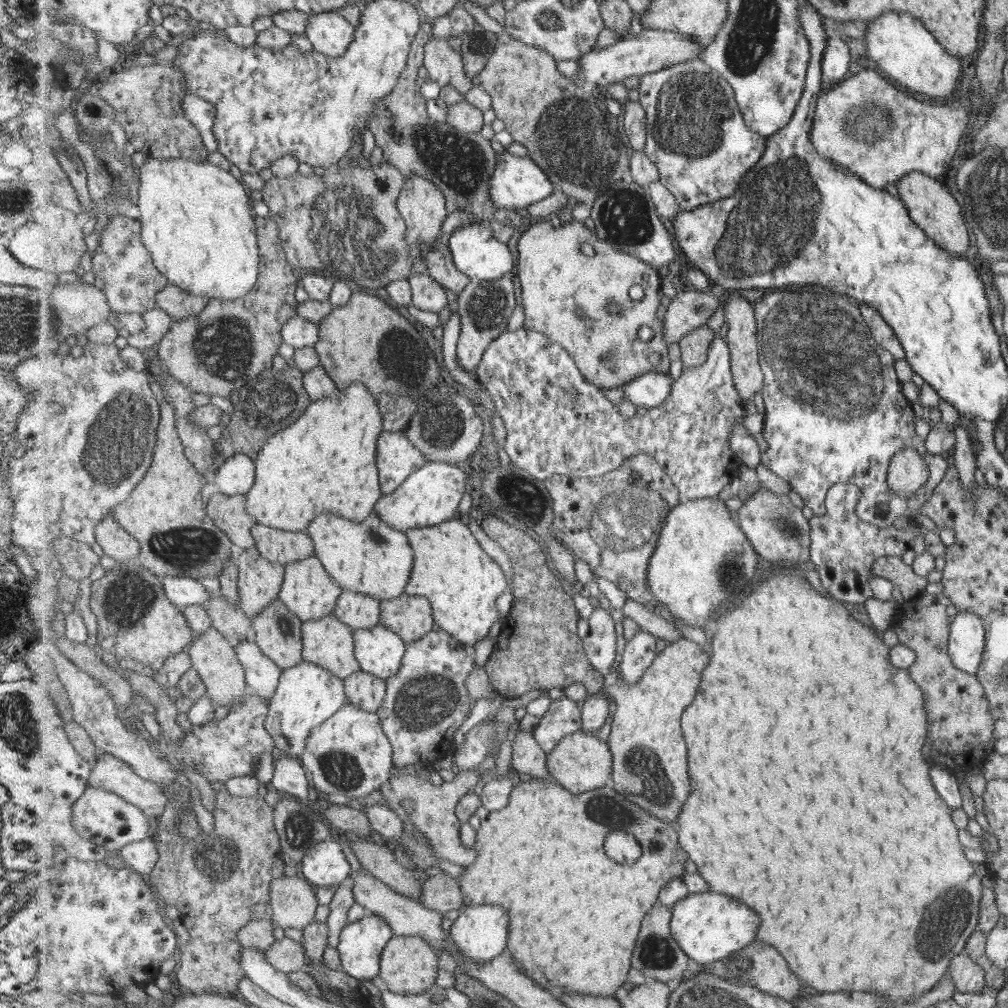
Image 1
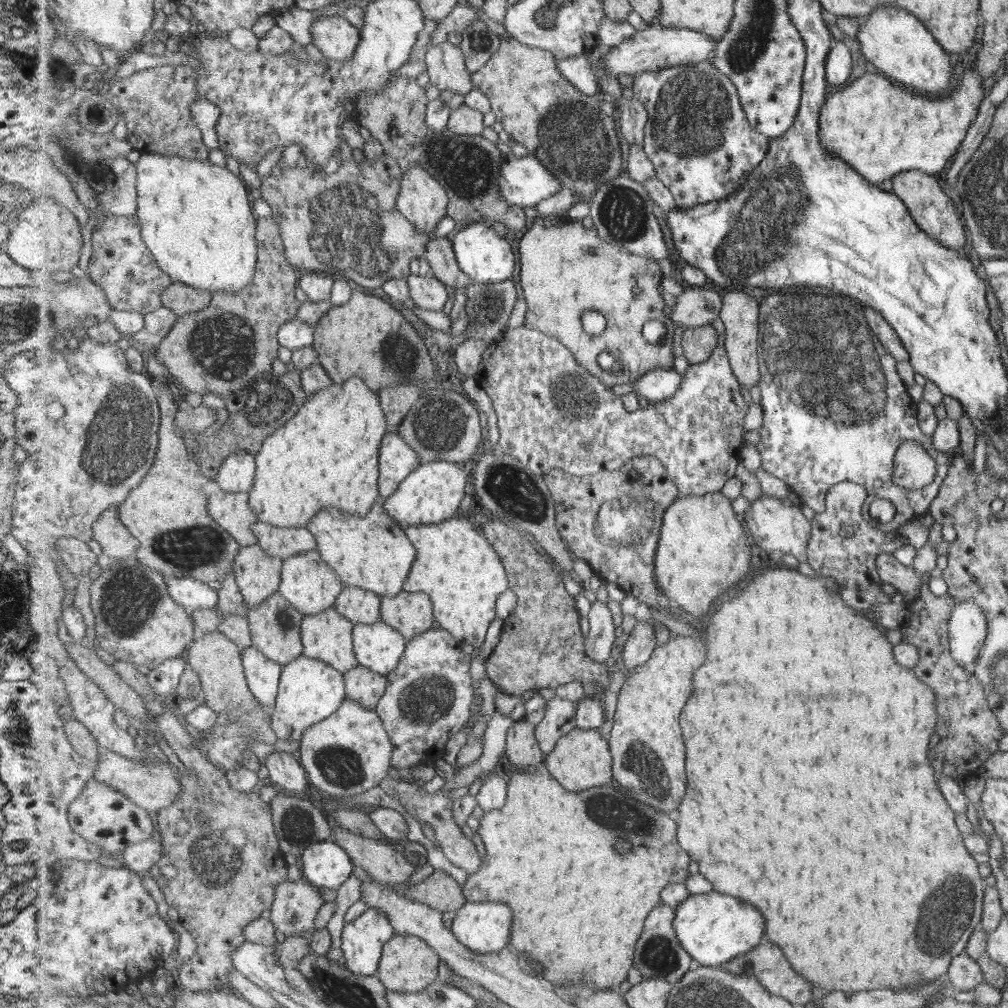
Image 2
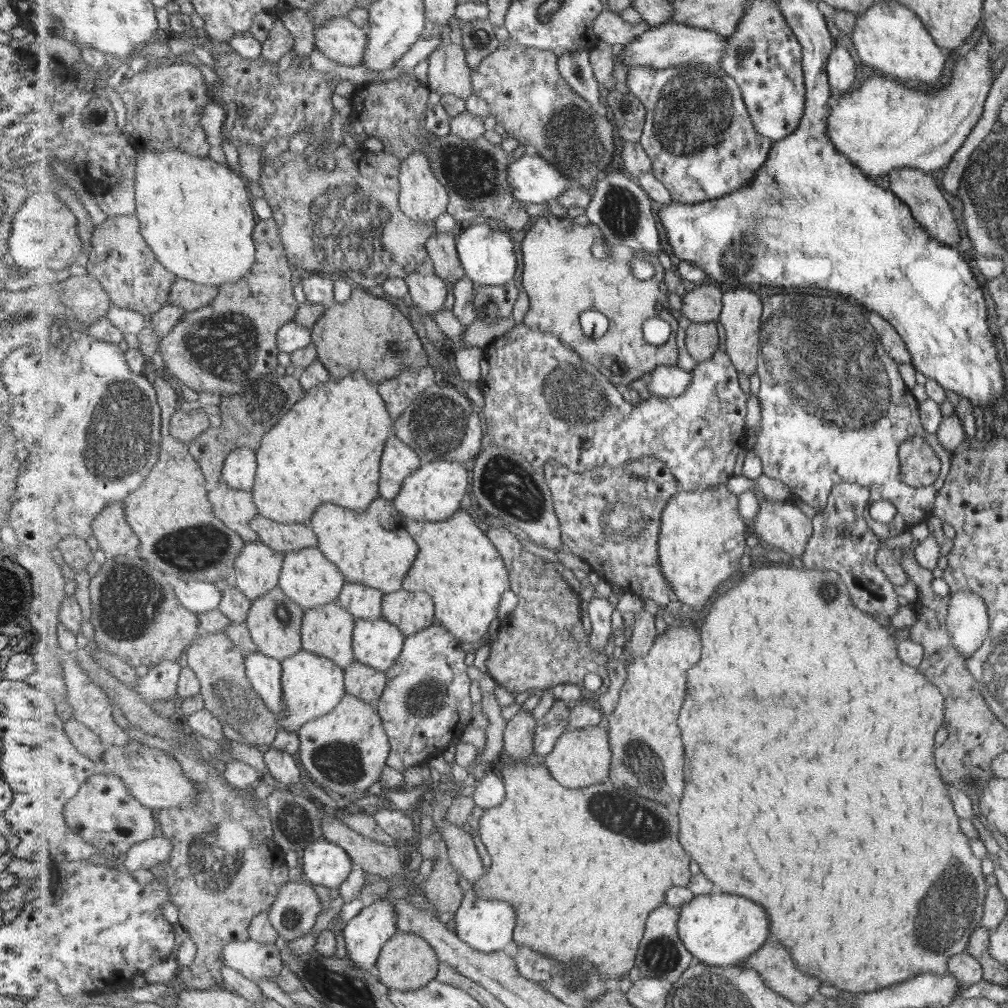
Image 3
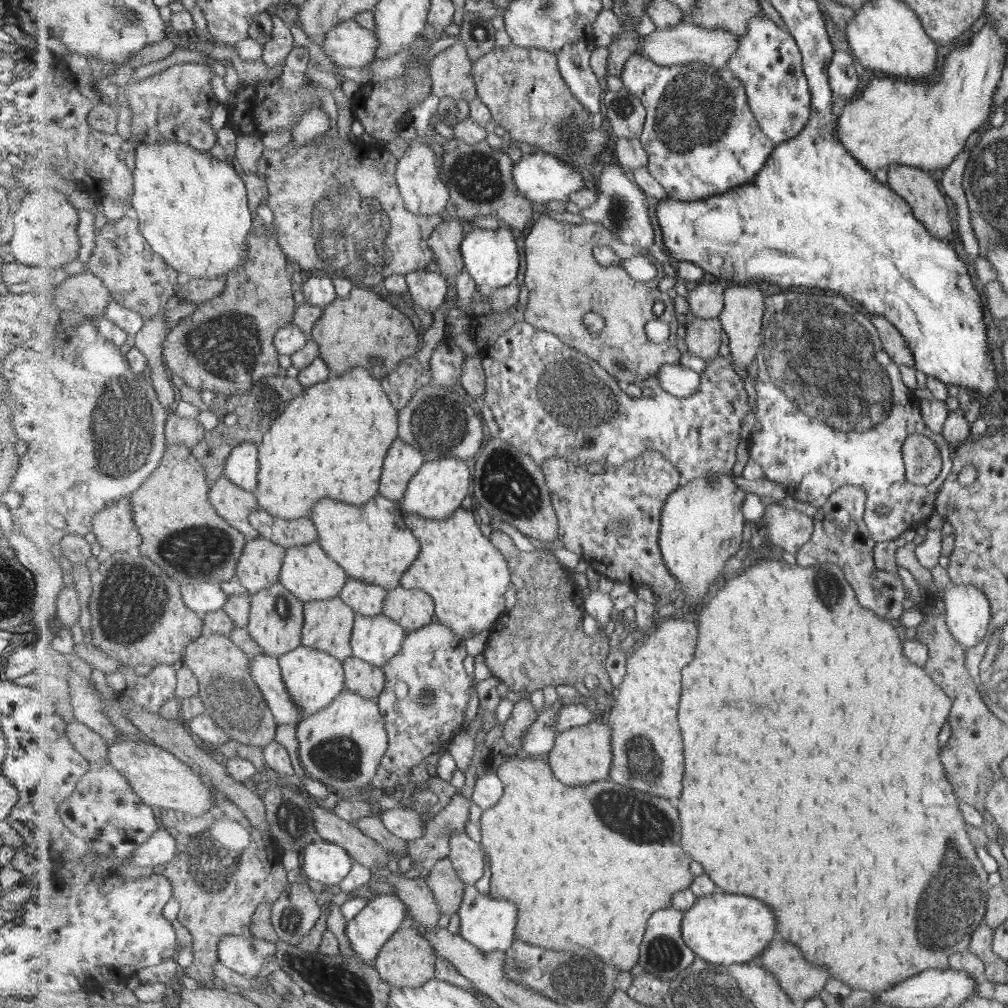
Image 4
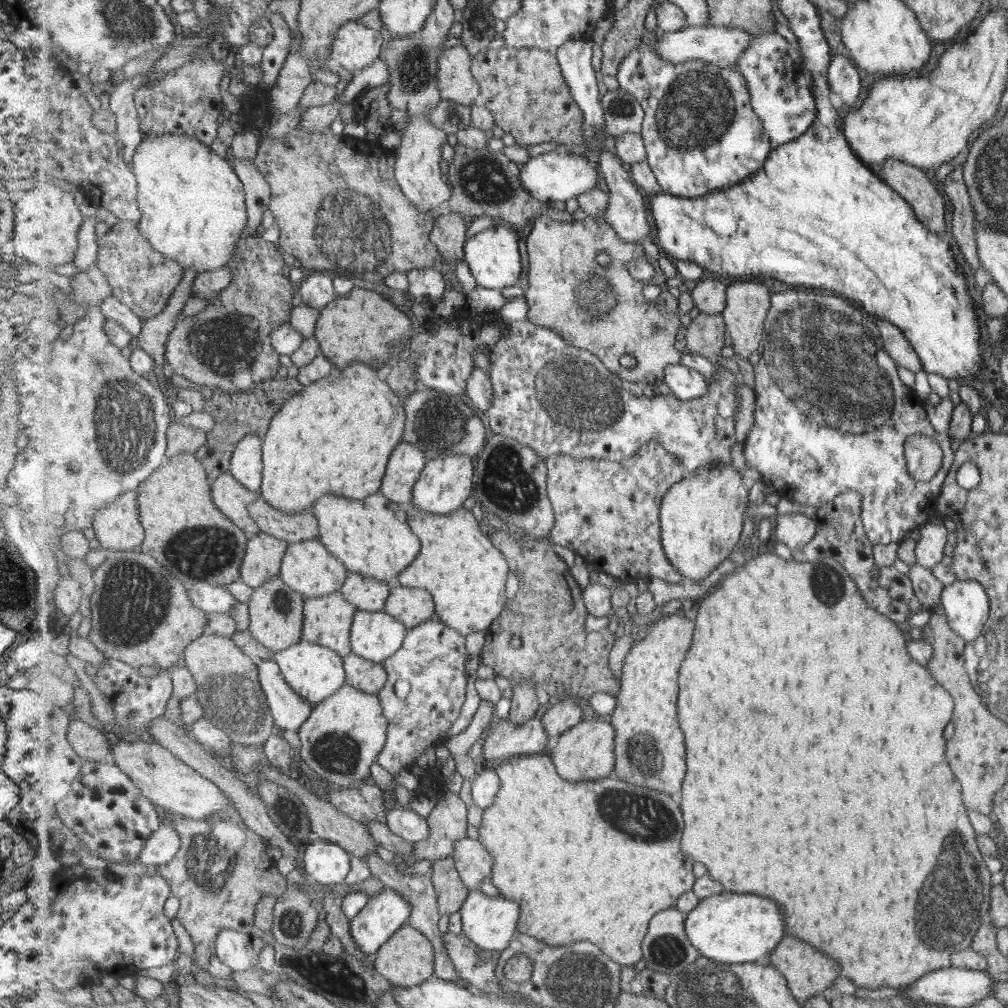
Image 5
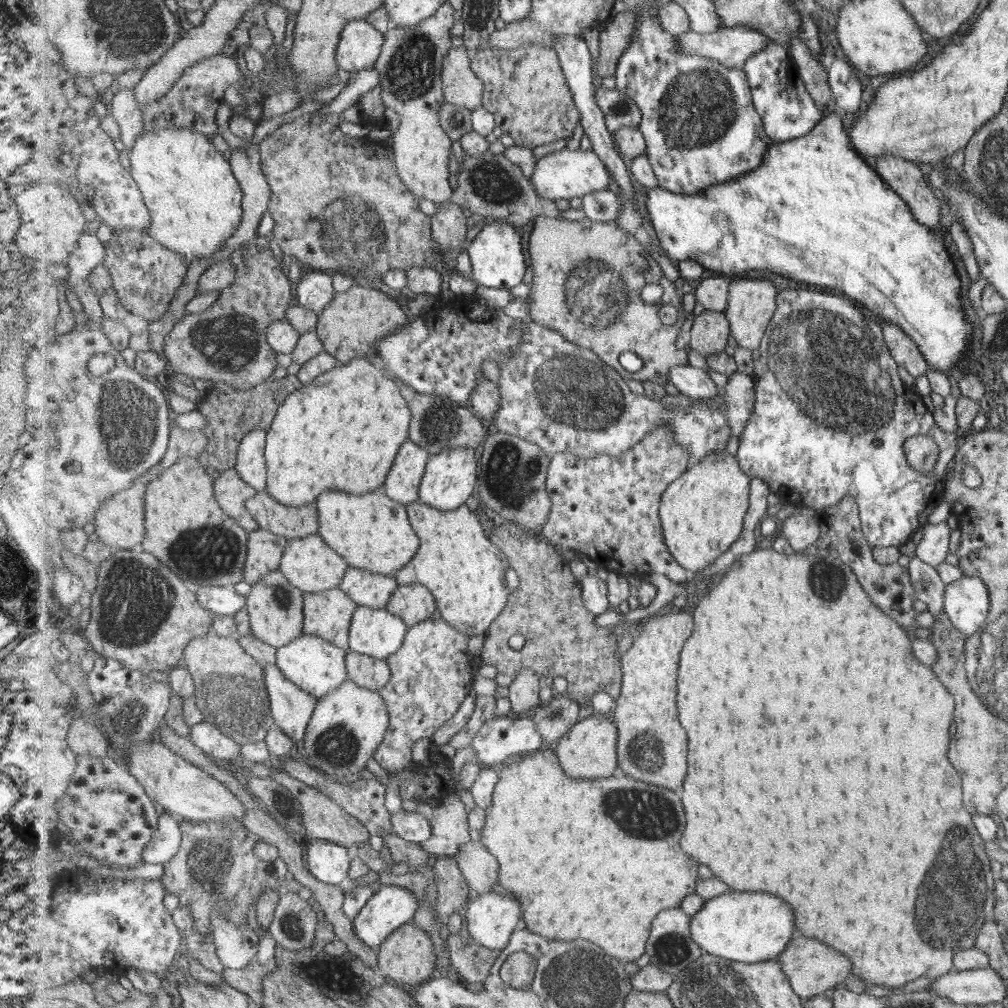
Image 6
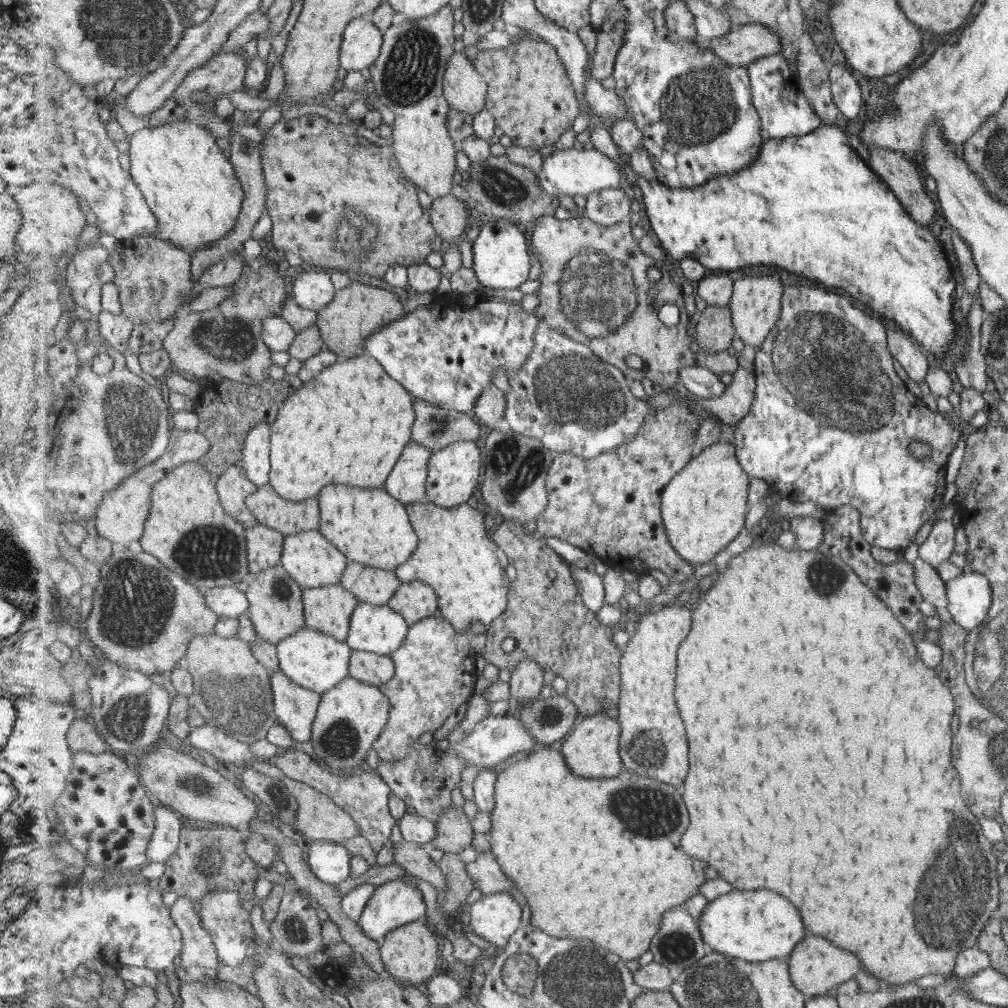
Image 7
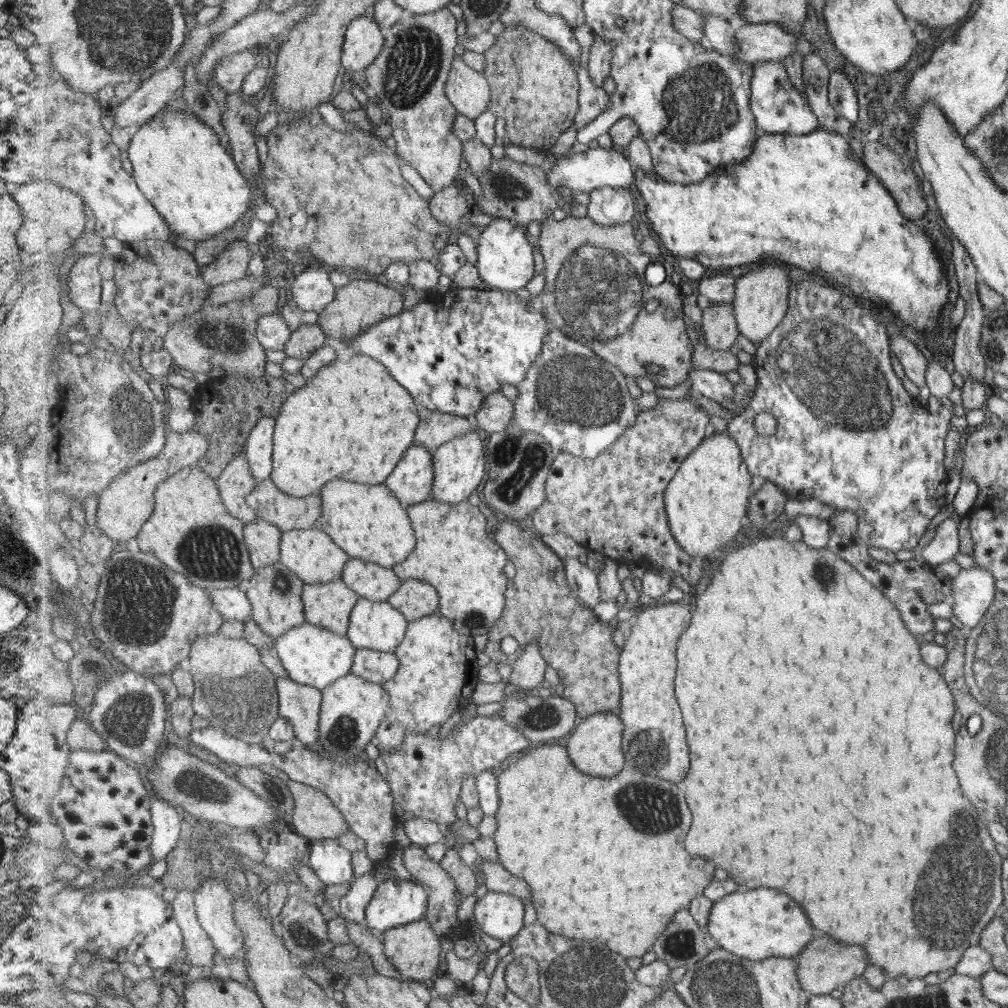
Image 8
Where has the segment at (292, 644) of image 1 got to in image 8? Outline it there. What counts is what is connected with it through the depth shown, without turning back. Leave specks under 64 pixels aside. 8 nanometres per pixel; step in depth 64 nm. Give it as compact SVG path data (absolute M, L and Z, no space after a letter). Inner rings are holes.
M281 560L275 564L261 567L249 580L246 590L247 596L253 607L252 619L261 626L261 630L275 640L283 637L283 634L291 631L295 626L301 626L306 622L304 611L304 582L295 571L292 571Z

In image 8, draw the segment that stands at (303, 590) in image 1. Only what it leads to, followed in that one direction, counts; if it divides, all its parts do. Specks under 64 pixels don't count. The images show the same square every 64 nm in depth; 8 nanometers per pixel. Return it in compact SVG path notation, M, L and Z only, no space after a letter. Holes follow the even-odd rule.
M319 525L308 529L282 531L281 562L302 578L304 584L331 582L341 579L351 556Z

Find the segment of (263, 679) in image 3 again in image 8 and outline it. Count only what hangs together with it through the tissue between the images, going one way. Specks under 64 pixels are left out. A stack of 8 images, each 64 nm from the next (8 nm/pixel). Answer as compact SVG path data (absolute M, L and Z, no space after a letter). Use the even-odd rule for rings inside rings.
M279 678L279 712L295 727L296 743L315 744L320 739L323 694L291 678Z

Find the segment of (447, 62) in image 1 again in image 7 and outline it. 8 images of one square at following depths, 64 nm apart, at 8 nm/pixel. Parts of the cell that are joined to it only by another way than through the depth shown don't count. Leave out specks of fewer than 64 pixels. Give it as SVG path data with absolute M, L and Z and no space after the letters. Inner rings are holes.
M463 51L454 53L446 69L444 94L452 108L473 115L486 108L489 83Z

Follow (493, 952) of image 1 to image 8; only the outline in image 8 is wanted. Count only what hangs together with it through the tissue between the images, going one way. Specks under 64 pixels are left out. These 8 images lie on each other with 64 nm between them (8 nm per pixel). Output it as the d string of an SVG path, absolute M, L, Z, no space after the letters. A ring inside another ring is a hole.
M488 891L476 902L474 907L474 918L472 924L479 925L485 934L491 937L497 938L508 944L510 938L518 936L523 930L525 924L525 906L523 906L523 900L521 897L513 893L505 893L503 891Z

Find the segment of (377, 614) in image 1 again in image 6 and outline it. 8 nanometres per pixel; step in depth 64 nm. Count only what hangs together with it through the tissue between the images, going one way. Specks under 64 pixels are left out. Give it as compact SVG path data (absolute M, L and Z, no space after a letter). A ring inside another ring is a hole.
M349 567L341 587L359 605L379 610L386 608L400 584L395 574L384 575L359 567Z

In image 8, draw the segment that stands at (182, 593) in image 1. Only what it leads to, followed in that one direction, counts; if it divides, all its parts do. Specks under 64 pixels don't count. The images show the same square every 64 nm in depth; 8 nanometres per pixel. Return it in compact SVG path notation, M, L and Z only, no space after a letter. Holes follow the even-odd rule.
M216 587L210 592L216 609L225 620L245 622L252 619L253 607L246 592L238 587Z

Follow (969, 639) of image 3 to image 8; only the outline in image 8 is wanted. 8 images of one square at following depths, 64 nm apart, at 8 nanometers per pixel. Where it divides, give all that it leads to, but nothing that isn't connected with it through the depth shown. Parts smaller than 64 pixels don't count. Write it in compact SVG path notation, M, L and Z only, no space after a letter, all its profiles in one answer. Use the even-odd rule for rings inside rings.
M973 565L967 569L961 569L958 574L950 578L952 588L952 608L954 623L962 628L975 627L986 614L989 606L994 602L995 578L988 570L979 565Z

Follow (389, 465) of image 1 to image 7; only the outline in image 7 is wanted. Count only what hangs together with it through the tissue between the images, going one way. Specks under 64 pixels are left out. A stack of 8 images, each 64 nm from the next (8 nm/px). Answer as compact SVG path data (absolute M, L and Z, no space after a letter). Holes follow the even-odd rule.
M411 440L386 480L387 492L404 505L426 501L432 453L431 449Z

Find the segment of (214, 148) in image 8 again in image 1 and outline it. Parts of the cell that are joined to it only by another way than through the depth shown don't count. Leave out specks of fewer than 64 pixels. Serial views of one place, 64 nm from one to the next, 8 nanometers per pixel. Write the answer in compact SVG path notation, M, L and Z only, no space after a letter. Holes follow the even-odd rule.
M149 156L140 166L138 217L142 223L142 241L151 251L155 266L170 284L210 299L235 300L257 286L260 274L258 226L246 184L209 162L175 158L159 160Z

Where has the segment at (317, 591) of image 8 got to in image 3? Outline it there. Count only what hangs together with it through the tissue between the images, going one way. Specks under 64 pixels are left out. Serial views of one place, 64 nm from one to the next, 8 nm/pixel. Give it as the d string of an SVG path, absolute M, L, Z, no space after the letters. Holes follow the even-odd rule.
M338 601L307 610L302 627L302 646L307 652L325 656L325 658L333 660L339 668L346 670L356 661L354 654L355 626L356 620L353 618L353 614L349 610L345 610L345 607Z

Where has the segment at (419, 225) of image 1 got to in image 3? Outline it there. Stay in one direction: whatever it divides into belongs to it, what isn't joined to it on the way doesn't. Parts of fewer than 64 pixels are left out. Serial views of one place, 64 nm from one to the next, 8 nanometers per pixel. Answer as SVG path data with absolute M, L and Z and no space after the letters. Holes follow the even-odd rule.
M411 154L403 162L399 183L399 206L409 218L428 223L448 213L449 191L431 170L427 154Z

